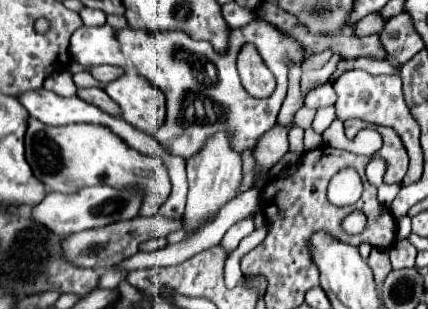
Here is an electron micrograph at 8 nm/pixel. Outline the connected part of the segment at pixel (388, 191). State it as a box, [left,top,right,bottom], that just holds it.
[378,184,400,208]

